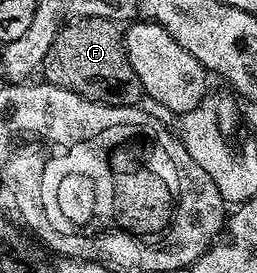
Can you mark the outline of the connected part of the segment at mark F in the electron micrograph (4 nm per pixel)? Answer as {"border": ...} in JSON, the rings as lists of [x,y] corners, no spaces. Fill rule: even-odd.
{"border":[[[95,16],[74,18],[69,22],[61,25],[48,54],[44,54],[41,79],[45,83],[72,90],[96,104],[110,104],[113,108],[137,105],[144,93],[140,78],[136,78],[136,70],[132,70],[132,62],[128,62],[126,57],[126,45],[119,25]]]}

